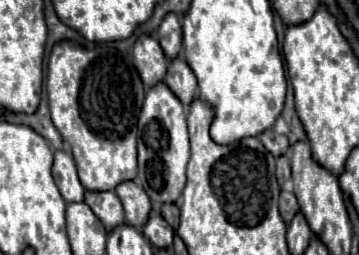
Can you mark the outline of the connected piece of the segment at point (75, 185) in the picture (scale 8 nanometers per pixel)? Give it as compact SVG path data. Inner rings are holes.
M65 150L55 152L53 178L55 178L55 184L65 202L83 202L85 188L79 182L77 168L75 168L75 162L69 152L65 152Z

